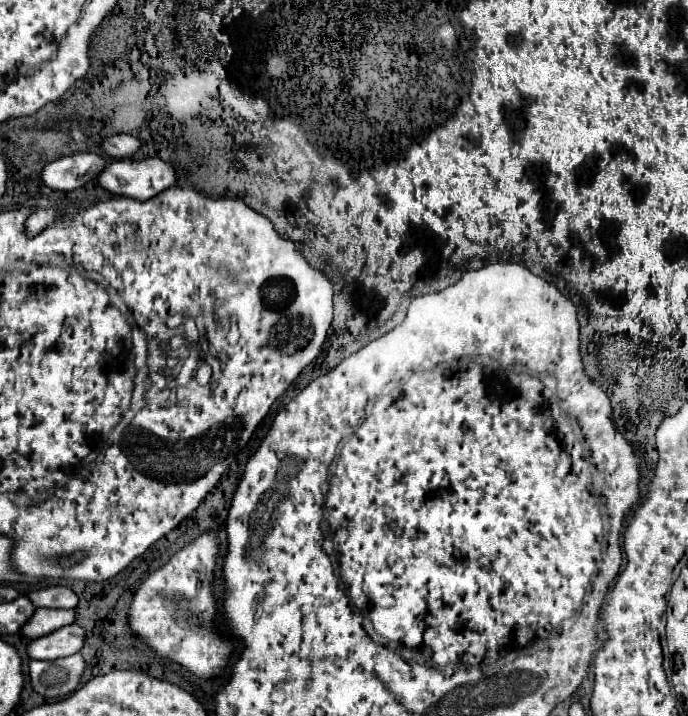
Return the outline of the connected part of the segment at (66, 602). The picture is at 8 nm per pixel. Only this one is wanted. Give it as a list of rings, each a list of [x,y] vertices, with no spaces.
[[[45,586],[27,594],[37,608],[75,608],[79,598],[67,586]]]

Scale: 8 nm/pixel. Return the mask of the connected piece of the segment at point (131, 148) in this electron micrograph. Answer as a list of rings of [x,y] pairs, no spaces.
[[[115,134],[103,142],[103,150],[117,160],[133,158],[133,154],[139,152],[139,148],[141,148],[141,140],[131,134]]]

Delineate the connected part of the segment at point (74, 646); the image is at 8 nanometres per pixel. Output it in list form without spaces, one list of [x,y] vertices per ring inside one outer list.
[[[69,624],[47,636],[31,640],[27,652],[31,658],[37,658],[37,660],[55,660],[55,658],[77,654],[83,648],[85,638],[87,638],[87,632],[83,626]]]

